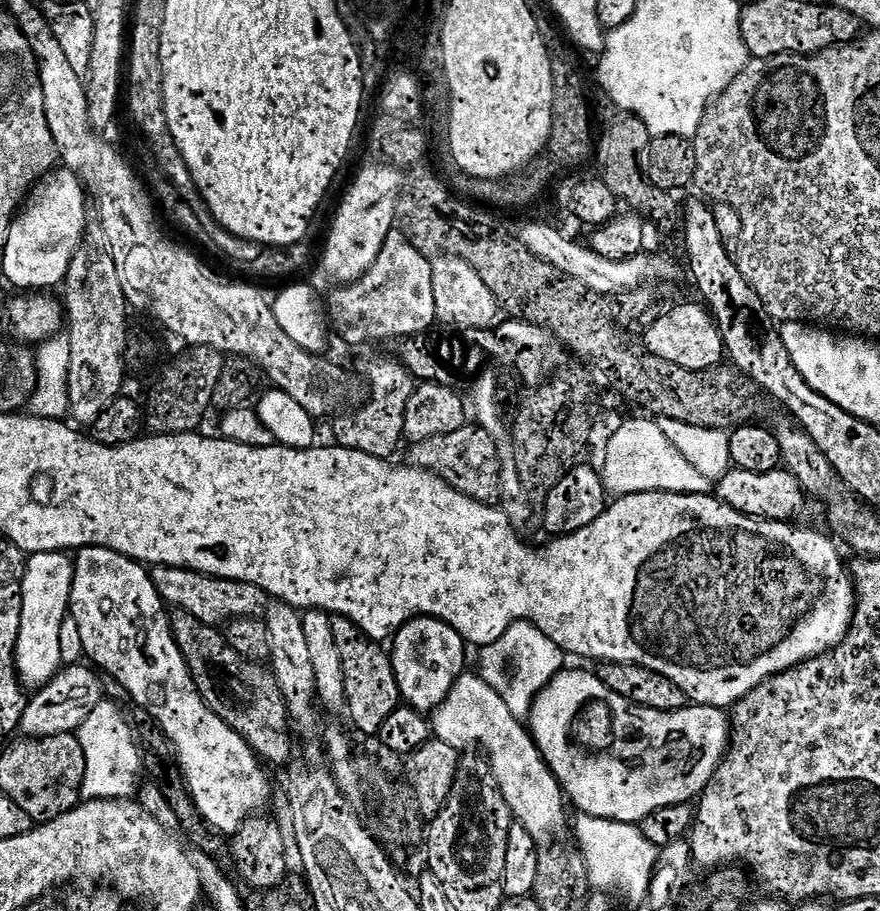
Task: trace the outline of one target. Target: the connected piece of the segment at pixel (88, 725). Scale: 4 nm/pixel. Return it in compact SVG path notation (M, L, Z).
M108 698L101 699L100 704L94 706L94 710L90 710L90 714L80 724L78 739L84 755L81 797L90 800L126 800L137 795L136 775L140 772L141 745L134 735L133 725L129 721L128 724L119 706L111 704Z

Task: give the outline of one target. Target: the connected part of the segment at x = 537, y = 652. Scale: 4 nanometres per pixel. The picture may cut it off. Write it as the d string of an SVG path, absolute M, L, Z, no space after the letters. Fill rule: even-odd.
M516 620L497 642L483 645L480 654L478 674L484 682L510 709L514 718L525 721L532 702L541 691L565 667L566 654L552 639L527 620ZM514 661L514 678L510 672Z

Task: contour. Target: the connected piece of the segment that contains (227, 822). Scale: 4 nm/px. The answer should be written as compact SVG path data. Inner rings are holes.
M93 546L81 548L75 553L70 620L71 623L72 620L76 623L80 644L89 656L87 659L101 673L109 672L132 695L133 702L137 704L135 707L149 712L152 719L160 725L164 737L172 744L176 763L180 766L188 792L204 823L217 833L236 834L248 823L250 817L260 810L258 808L264 808L269 803L274 788L272 784L268 785L268 776L260 769L261 761L247 740L239 732L234 731L197 690L184 661L184 655L180 653L180 648L172 637L169 613L166 614L164 611L166 605L160 599L149 569L145 565L109 548Z

